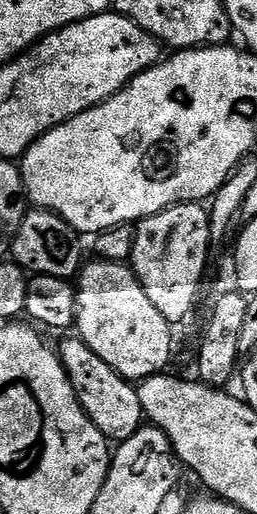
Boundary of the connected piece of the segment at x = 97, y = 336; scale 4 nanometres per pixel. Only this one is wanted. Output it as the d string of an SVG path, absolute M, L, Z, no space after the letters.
M94 259L91 262L91 265L87 269L85 266L76 277L74 320L77 336L89 349L96 351L100 359L107 361L121 377L131 383L139 383L146 377L163 372L167 368L165 365L170 361L171 322L166 321L164 315L156 311L156 307L152 307L148 295L144 295L144 289L140 287L129 264L101 259Z

